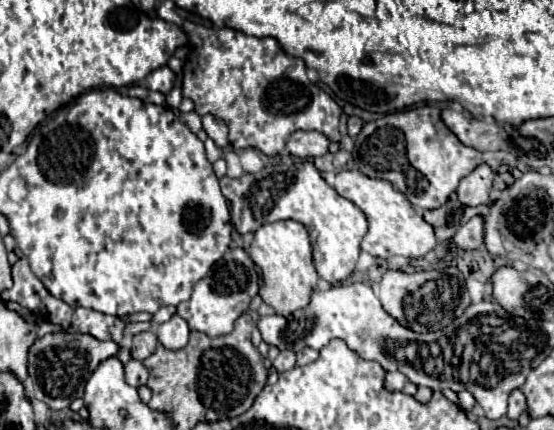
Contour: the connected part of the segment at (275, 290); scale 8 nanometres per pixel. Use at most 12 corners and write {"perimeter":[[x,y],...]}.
{"perimeter":[[262,224],[248,248],[262,300],[280,316],[318,282],[306,228]]}

